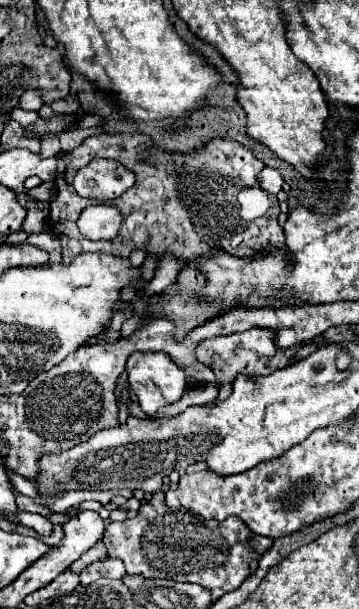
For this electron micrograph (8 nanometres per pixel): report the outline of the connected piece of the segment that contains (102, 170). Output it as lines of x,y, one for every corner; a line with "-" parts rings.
93,159
77,171
73,187
79,195
95,201
111,201
121,197
135,183
135,175
119,161

